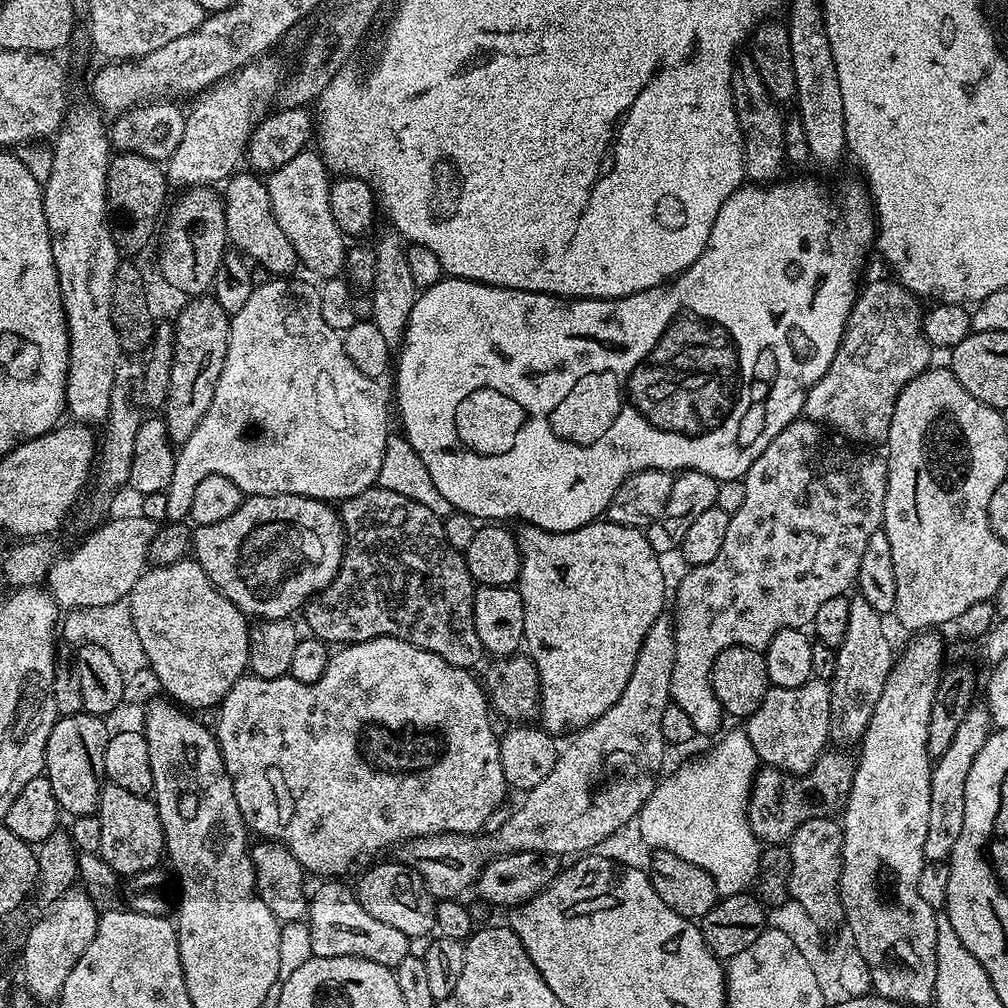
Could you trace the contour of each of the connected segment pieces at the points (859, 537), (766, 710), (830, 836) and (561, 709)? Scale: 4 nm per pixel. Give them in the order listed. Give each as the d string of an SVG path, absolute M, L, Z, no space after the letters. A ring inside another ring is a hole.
M797 418L779 432L758 454L758 458L752 463L742 479L746 486L746 498L742 506L738 506L736 512L730 515L730 526L726 526L726 539L722 541L722 550L711 562L697 564L687 569L688 573L680 580L680 585L676 588L676 612L674 611L674 670L670 674L670 694L671 703L677 704L690 718L694 730L698 734L704 732L721 731L720 723L726 720L726 713L723 706L718 702L718 698L712 689L712 664L722 654L722 650L733 648L734 646L746 646L747 648L765 649L768 643L778 634L787 628L807 629L812 623L814 614L818 614L818 609L822 607L830 598L845 595L856 583L858 566L862 562L862 553L866 550L866 541L870 534L881 531L884 523L884 503L886 502L886 486L888 485L888 461L883 455L875 456L875 451L861 450L856 446L849 446L847 443L835 444L831 440L833 437L817 421L807 418Z
M813 678L802 686L769 687L766 698L762 698L762 706L747 717L746 731L761 765L780 768L793 776L806 774L830 744L829 681Z
M827 816L810 818L810 822L802 822L794 830L786 847L792 859L789 897L801 904L820 929L839 929L845 923L844 907L840 905L840 861L844 858L841 825Z
M601 518L593 523L569 532L547 532L533 524L521 523L520 529L515 529L516 545L520 551L520 578L518 587L524 603L524 642L527 656L532 659L538 670L540 679L540 711L539 723L544 731L551 732L553 737L560 738L563 732L575 734L580 729L590 726L618 698L622 698L622 690L626 690L626 682L630 682L630 670L634 670L634 662L638 658L638 650L654 622L665 611L664 608L664 572L660 569L661 557L652 549L647 535L639 528L618 526L607 518Z

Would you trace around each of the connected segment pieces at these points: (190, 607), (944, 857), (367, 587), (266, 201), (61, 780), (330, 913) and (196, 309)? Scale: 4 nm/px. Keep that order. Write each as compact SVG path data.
M189 558L161 568L149 567L140 575L138 582L134 582L126 601L132 615L132 628L137 634L137 642L148 659L148 668L177 705L188 710L215 709L226 698L230 686L234 686L234 682L245 675L248 668L249 621L240 608L234 606L234 602L227 600L212 585L210 578L195 559Z
M973 706L962 718L962 726L958 726L958 734L954 734L954 742L932 765L930 778L930 818L926 818L926 842L924 843L924 859L947 861L952 855L958 837L962 835L962 822L966 822L966 778L970 774L970 766L974 766L974 758L978 758L978 750L992 735L994 725L987 707Z
M379 486L367 488L362 494L350 497L349 500L343 501L338 508L340 514L340 523L344 526L344 557L340 563L338 574L327 586L321 590L317 596L313 596L302 609L302 617L308 623L307 631L311 635L317 636L329 646L343 646L346 644L357 644L366 642L374 638L389 636L398 638L407 644L418 646L427 652L438 654L446 662L450 662L459 668L475 669L475 664L479 662L480 656L485 655L482 642L478 638L478 630L474 626L474 606L472 597L474 595L474 581L470 570L464 561L464 553L454 550L450 542L446 542L446 530L441 517L434 514L434 510L426 510L422 502L414 502L410 498L402 498L402 494L394 494L394 490L386 490Z
M240 170L227 181L226 187L228 189L222 192L222 199L231 247L243 253L253 265L270 270L273 277L284 278L295 273L292 271L298 268L296 251L274 218L267 183L251 171Z
M86 711L60 716L50 730L44 755L44 772L54 790L61 813L69 817L94 816L100 808L100 789L106 783L104 763L109 733L105 721Z
M324 882L316 893L311 893L306 923L310 930L310 946L313 956L322 958L338 958L353 956L366 958L370 962L378 962L382 966L395 969L402 958L410 954L410 937L402 934L402 930L394 930L394 926L386 926L386 922L378 922L371 914L366 914L358 902L355 891L344 882Z
M210 296L191 299L175 319L174 365L171 366L170 390L162 409L173 445L179 446L189 440L213 401L213 392L225 364L230 324L229 314Z

